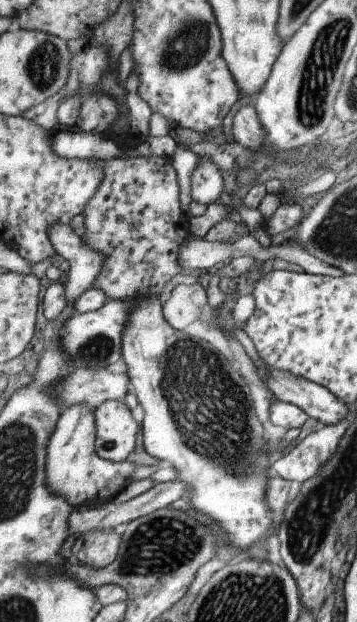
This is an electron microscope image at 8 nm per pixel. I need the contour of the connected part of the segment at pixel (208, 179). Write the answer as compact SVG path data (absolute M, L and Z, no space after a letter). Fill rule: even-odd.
M200 156L200 165L192 174L192 198L201 204L226 200L221 168L209 157Z

